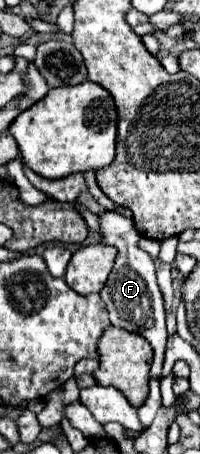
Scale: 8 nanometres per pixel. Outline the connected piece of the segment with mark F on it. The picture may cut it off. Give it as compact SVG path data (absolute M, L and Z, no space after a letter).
M105 210L103 214L99 214L99 226L101 226L101 236L103 236L105 244L113 244L117 248L115 266L113 266L103 290L99 292L109 310L109 320L117 328L143 336L153 346L155 366L151 366L149 376L161 380L163 362L165 362L165 346L167 346L167 330L165 330L163 296L161 296L161 290L157 286L157 278L155 278L155 262L145 250L139 248L141 236L131 218Z

